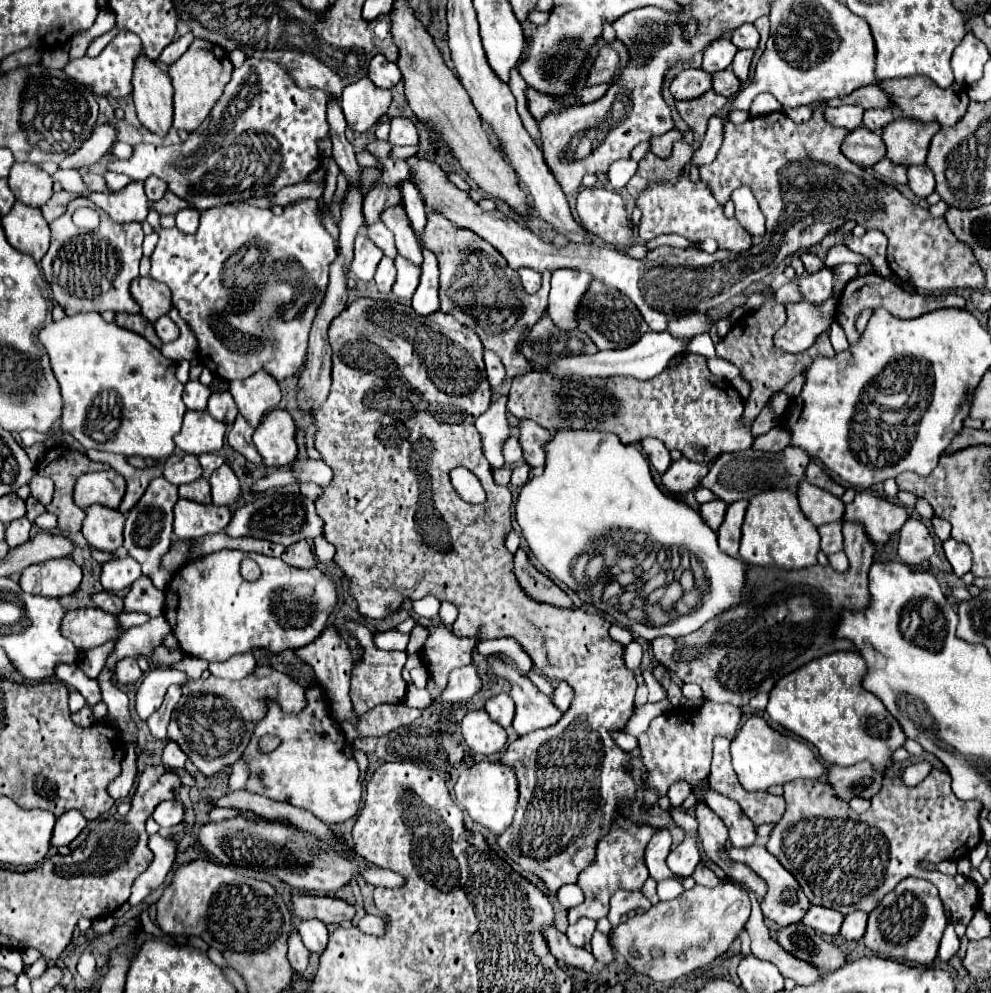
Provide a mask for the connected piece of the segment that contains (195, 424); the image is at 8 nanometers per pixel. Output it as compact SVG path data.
M187 411L175 445L191 455L213 453L223 447L227 425L213 419L207 411Z

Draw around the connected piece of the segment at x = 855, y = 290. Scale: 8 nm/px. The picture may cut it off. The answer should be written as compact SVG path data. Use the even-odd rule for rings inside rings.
M865 275L865 277L855 277L851 279L845 289L841 291L839 295L839 305L837 305L837 323L843 327L849 343L855 343L861 333L855 329L855 321L859 317L859 313L865 309L865 307L871 307L871 309L879 309L879 307L885 307L887 311L891 311L893 315L901 317L901 319L915 319L919 315L925 315L929 311L935 311L935 309L943 309L943 307L957 307L957 309L965 309L965 299L961 295L955 295L955 293L941 293L941 295L919 295L919 293L907 293L903 291L903 287L899 287L897 283L893 283L891 279L885 279L881 275Z

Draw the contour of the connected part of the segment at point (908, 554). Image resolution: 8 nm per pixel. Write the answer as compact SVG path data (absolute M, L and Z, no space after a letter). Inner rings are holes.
M907 519L899 535L899 559L903 563L919 565L933 555L933 537L921 519Z

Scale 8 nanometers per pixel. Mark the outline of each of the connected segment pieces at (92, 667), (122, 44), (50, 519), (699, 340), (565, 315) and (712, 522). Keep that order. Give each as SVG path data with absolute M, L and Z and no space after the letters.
M109 641L109 643L105 643L105 645L87 649L87 651L81 655L81 659L79 659L79 667L83 669L83 673L85 673L87 677L95 679L95 677L101 673L103 665L105 665L105 659L107 659L107 655L113 651L113 647L115 647L115 643Z
M121 31L97 57L83 57L83 59L71 59L69 65L65 67L65 73L73 77L75 81L87 81L93 89L95 95L99 97L113 97L113 99L123 99L133 93L133 67L135 59L143 53L141 39L137 35L131 35L129 31Z
M43 513L41 517L37 517L35 523L45 531L55 531L57 529L57 517L53 513Z
M699 335L693 341L689 341L687 351L689 353L699 353L699 355L705 355L705 357L715 357L715 345L713 345L709 335Z
M553 271L547 315L563 331L573 331L577 327L577 307L585 289L589 287L589 281L591 275L585 271Z
M713 499L699 507L699 515L713 531L717 531L725 519L725 509L727 509L727 503L723 503L721 499Z

